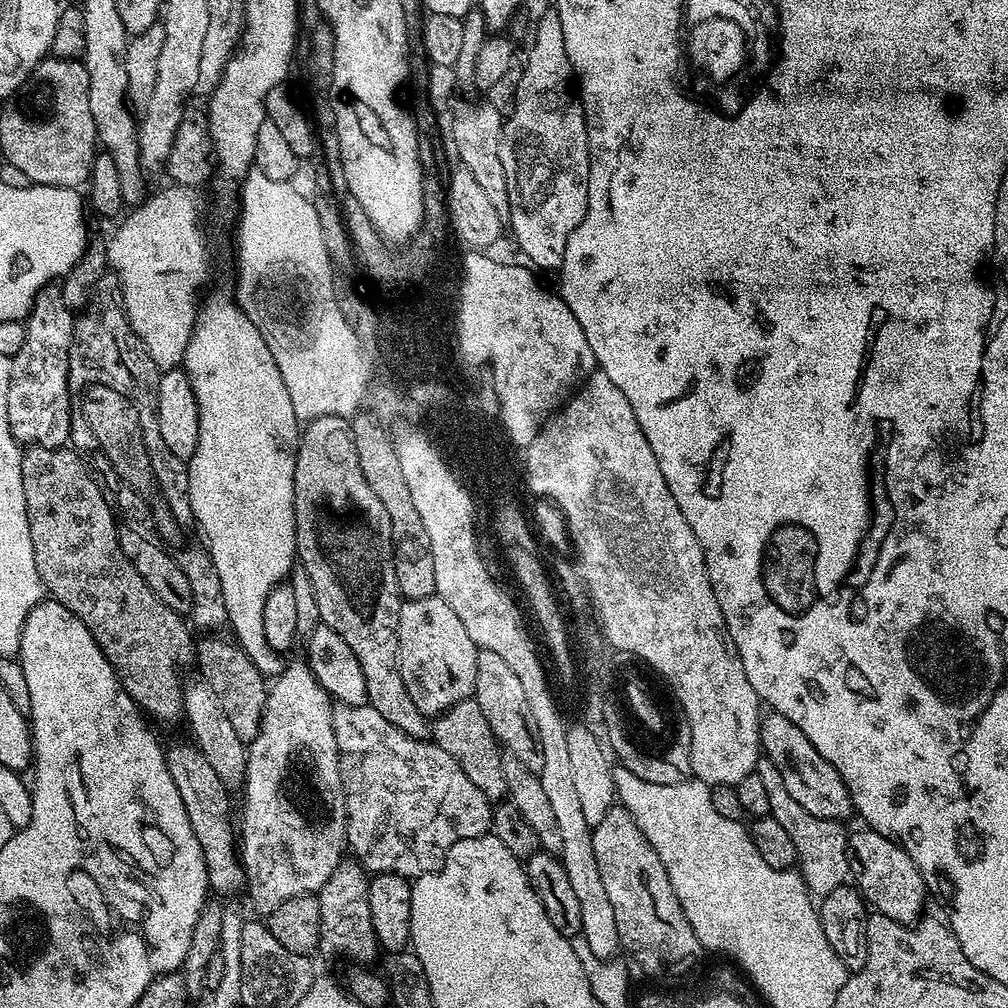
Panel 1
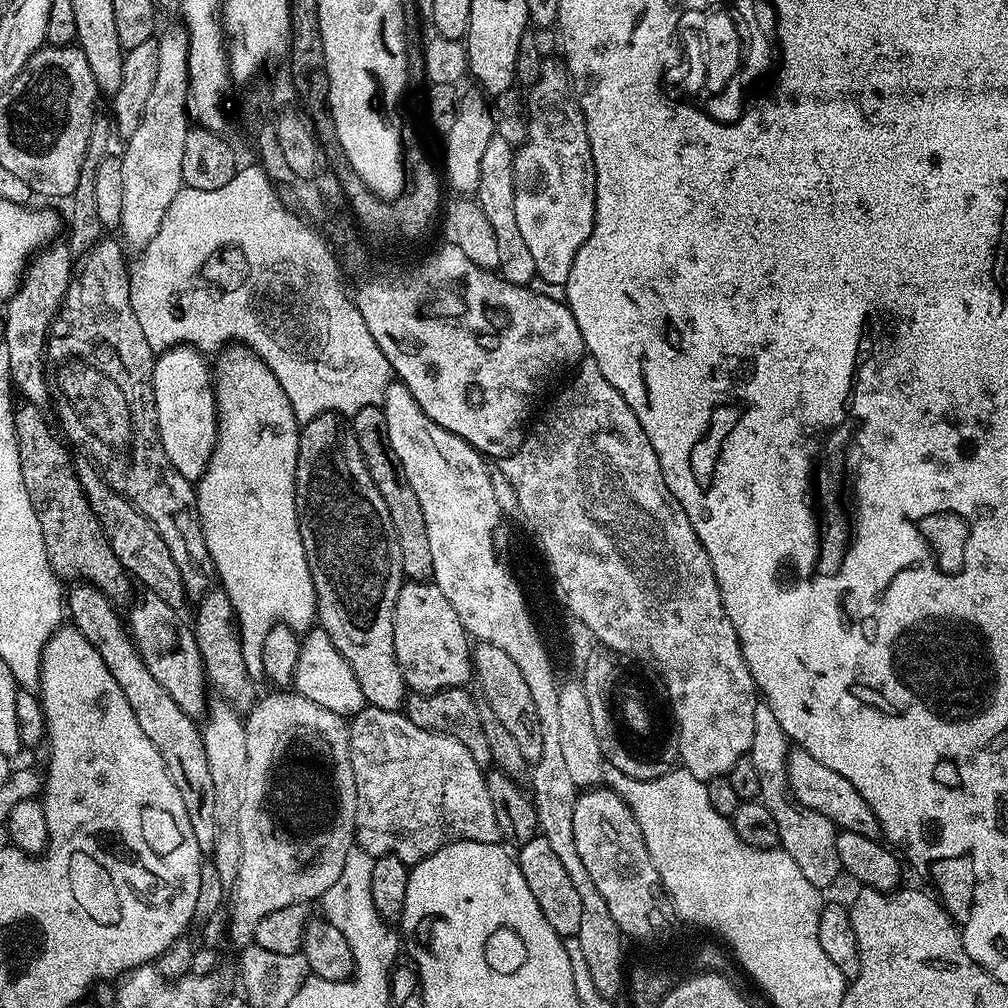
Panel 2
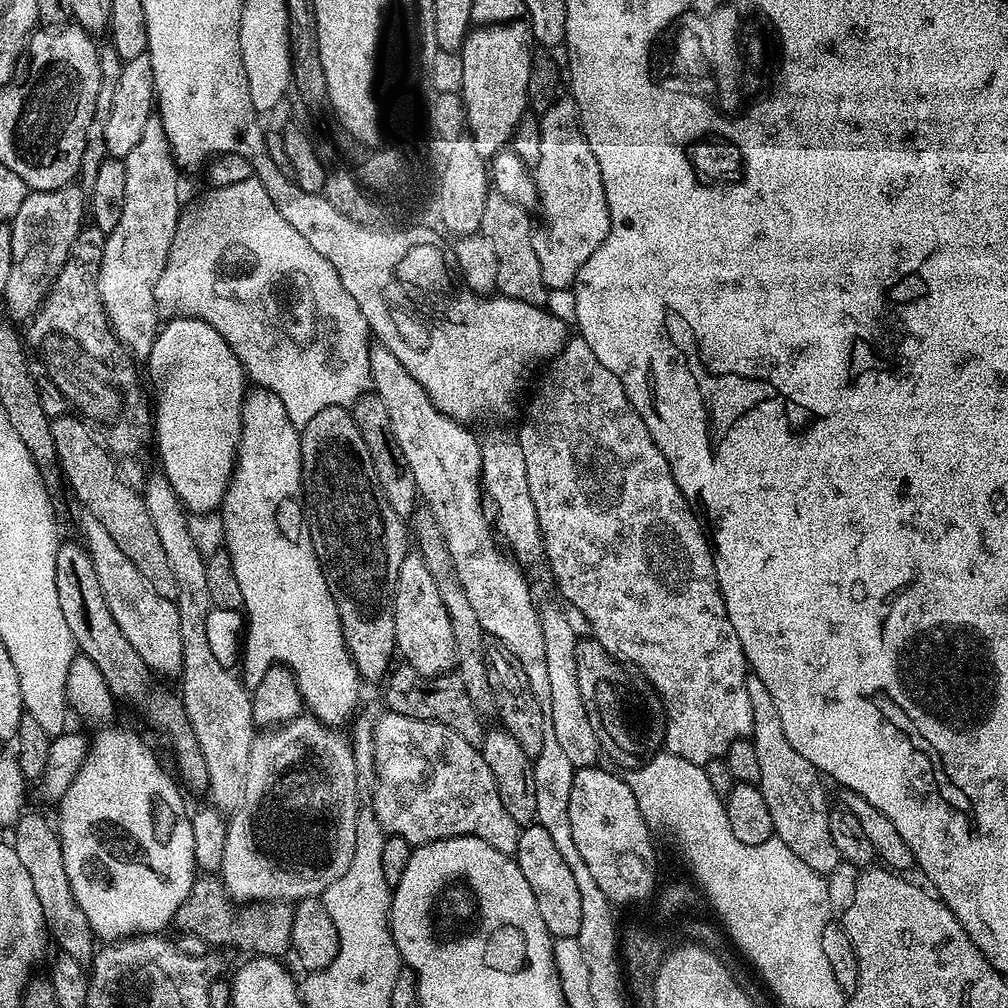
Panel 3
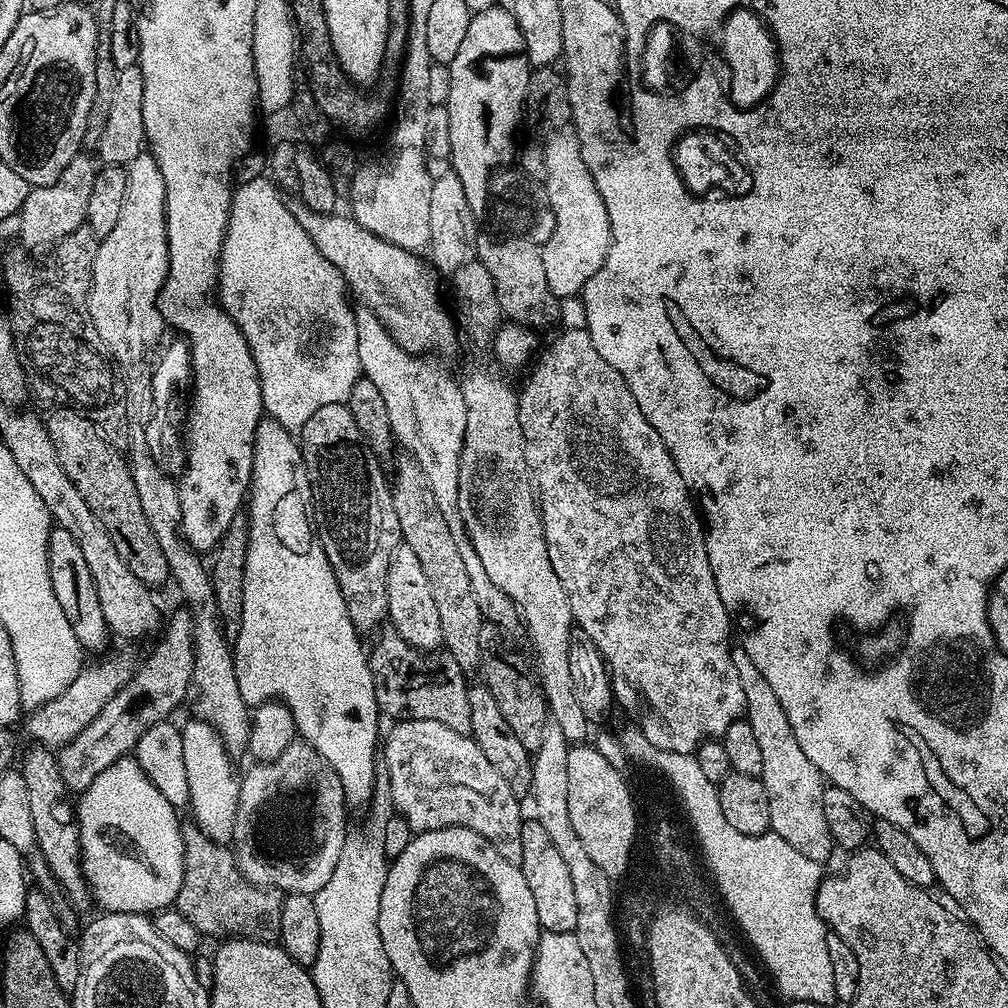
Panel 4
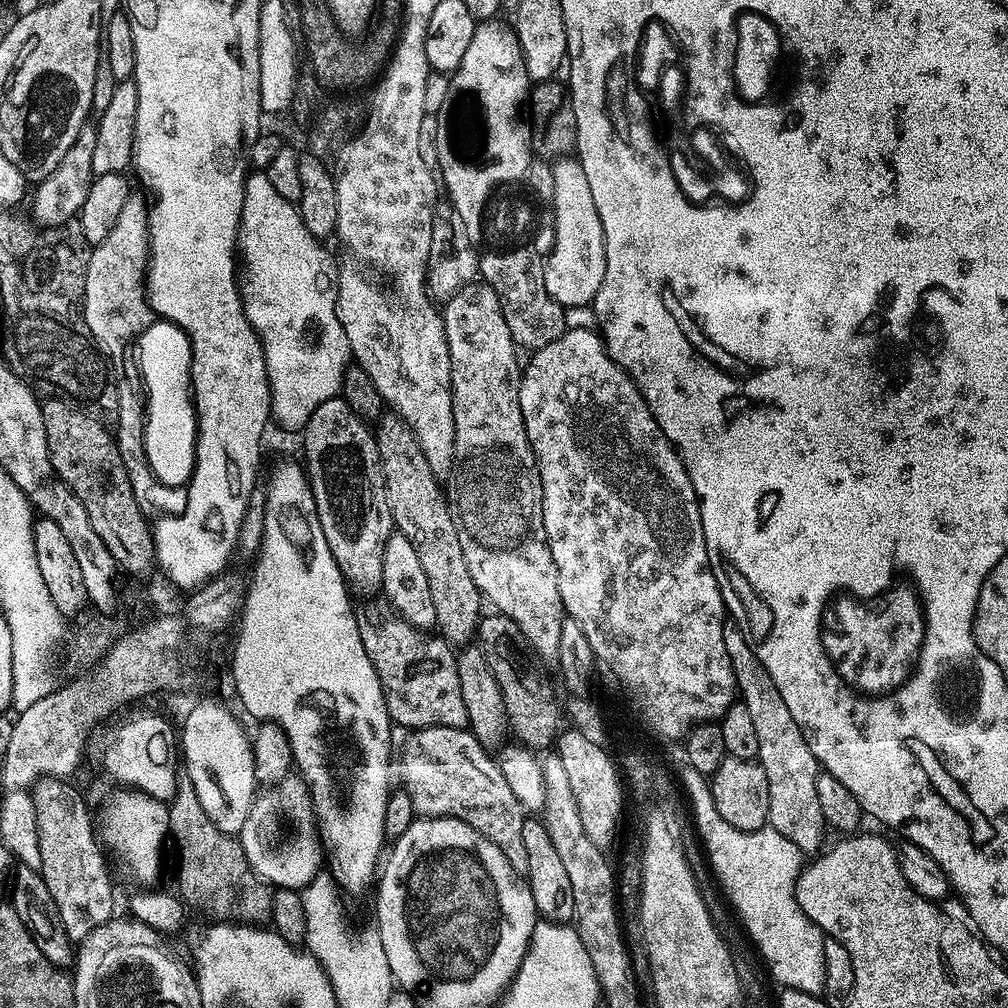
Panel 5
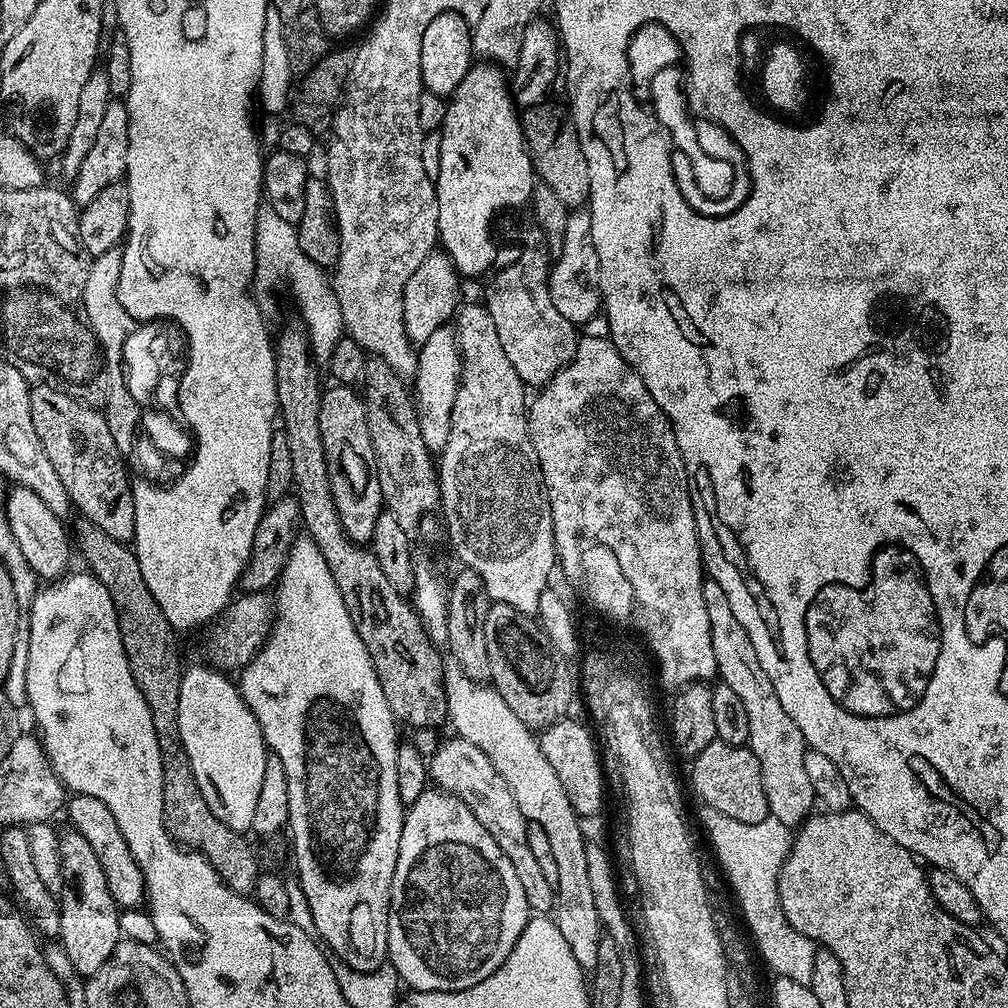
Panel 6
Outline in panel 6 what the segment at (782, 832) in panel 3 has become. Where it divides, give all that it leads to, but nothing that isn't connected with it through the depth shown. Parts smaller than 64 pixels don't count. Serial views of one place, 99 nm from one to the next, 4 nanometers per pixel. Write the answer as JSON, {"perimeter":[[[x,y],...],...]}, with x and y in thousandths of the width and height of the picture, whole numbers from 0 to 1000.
{"perimeter":[[[704,573],[699,574],[698,592],[700,609],[704,609],[704,633],[708,637],[710,665],[717,679],[732,688],[741,705],[741,715],[744,716],[741,741],[752,752],[752,760],[756,760],[762,805],[783,823],[789,822],[807,809],[806,798],[811,797],[808,780],[804,780],[804,772],[800,768],[798,729],[792,720],[788,720],[788,712],[780,708],[772,688],[768,688],[768,677],[764,677],[760,665],[756,665],[756,657],[752,657],[752,649],[748,649],[744,629],[736,625],[736,617],[732,617],[716,581]]]}

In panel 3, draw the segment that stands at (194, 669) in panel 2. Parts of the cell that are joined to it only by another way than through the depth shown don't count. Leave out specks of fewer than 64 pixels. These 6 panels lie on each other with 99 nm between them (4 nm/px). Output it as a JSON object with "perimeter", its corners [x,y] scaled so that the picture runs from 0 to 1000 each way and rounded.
{"perimeter":[[[80,507],[79,532],[83,544],[87,547],[89,558],[93,558],[93,566],[97,569],[105,593],[105,601],[109,601],[109,609],[113,609],[113,617],[117,617],[117,625],[125,629],[129,641],[137,645],[137,653],[145,657],[145,661],[156,672],[174,672],[181,661],[181,625],[179,610],[174,595],[161,593],[141,568],[134,563],[133,558],[121,550],[119,543],[109,534],[105,522],[93,514],[93,510]]]}

